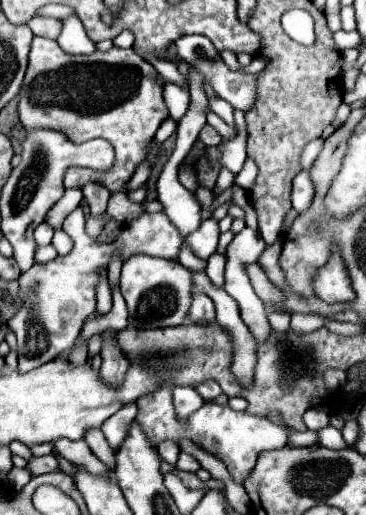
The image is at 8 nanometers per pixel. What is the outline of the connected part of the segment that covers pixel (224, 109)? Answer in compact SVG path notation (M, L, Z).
M213 98L213 100L209 100L209 108L217 114L217 116L221 116L227 124L233 124L233 106L229 104L229 102L225 102L225 100L221 100L221 98Z

